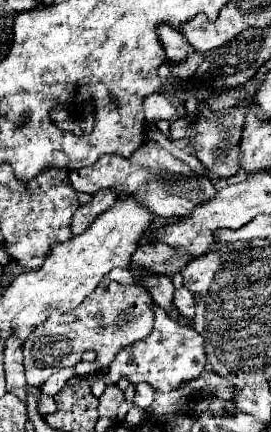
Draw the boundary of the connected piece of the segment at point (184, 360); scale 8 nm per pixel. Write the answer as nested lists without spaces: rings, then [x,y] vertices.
[[[155,305],[155,327],[151,335],[129,345],[127,349],[121,349],[115,361],[111,361],[111,365],[107,367],[107,377],[111,383],[117,383],[121,375],[127,375],[133,385],[141,383],[143,379],[153,389],[161,393],[169,393],[179,389],[183,383],[197,379],[205,371],[207,357],[203,347],[205,341],[193,327],[183,327],[175,323],[171,317],[167,317],[163,309]]]

